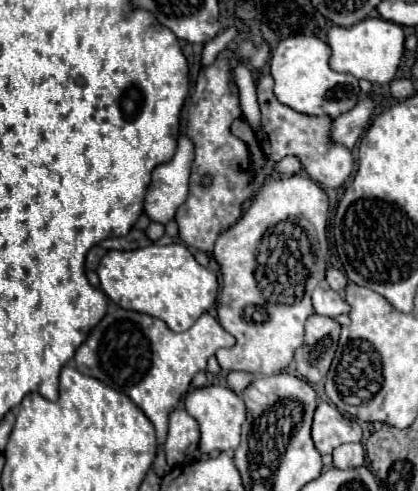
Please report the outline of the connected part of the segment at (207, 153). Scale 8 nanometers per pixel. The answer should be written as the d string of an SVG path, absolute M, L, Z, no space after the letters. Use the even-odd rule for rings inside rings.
M217 58L213 64L203 66L195 84L195 92L191 94L189 104L189 120L187 120L187 136L195 146L195 158L191 166L191 182L189 182L189 198L185 204L177 210L175 222L179 226L179 238L193 248L203 248L209 254L209 268L217 270L217 262L211 256L213 244L221 230L225 232L229 226L233 226L241 214L243 204L247 200L253 200L259 184L257 184L257 172L249 158L247 144L231 134L233 120L241 118L241 106L239 96L231 90L235 84L233 68L229 64L229 58ZM205 174L213 176L213 182L209 186L201 184L201 178Z

